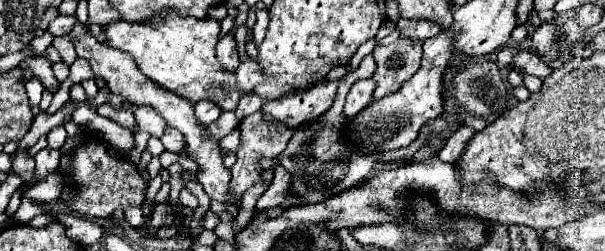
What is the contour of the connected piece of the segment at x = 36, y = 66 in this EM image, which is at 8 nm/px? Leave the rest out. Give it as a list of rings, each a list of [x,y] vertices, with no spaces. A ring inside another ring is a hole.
[[[41,55],[39,57],[27,57],[19,66],[22,69],[31,69],[35,73],[35,77],[41,79],[41,83],[43,83],[45,89],[49,89],[51,93],[57,93],[59,81],[55,79],[55,75],[51,71],[51,63],[45,57],[41,57]]]

